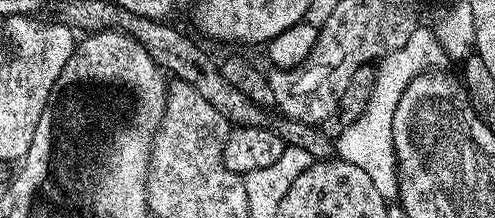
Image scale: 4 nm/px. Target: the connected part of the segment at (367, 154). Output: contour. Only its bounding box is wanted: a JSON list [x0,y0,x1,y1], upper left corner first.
[335,27,449,202]

